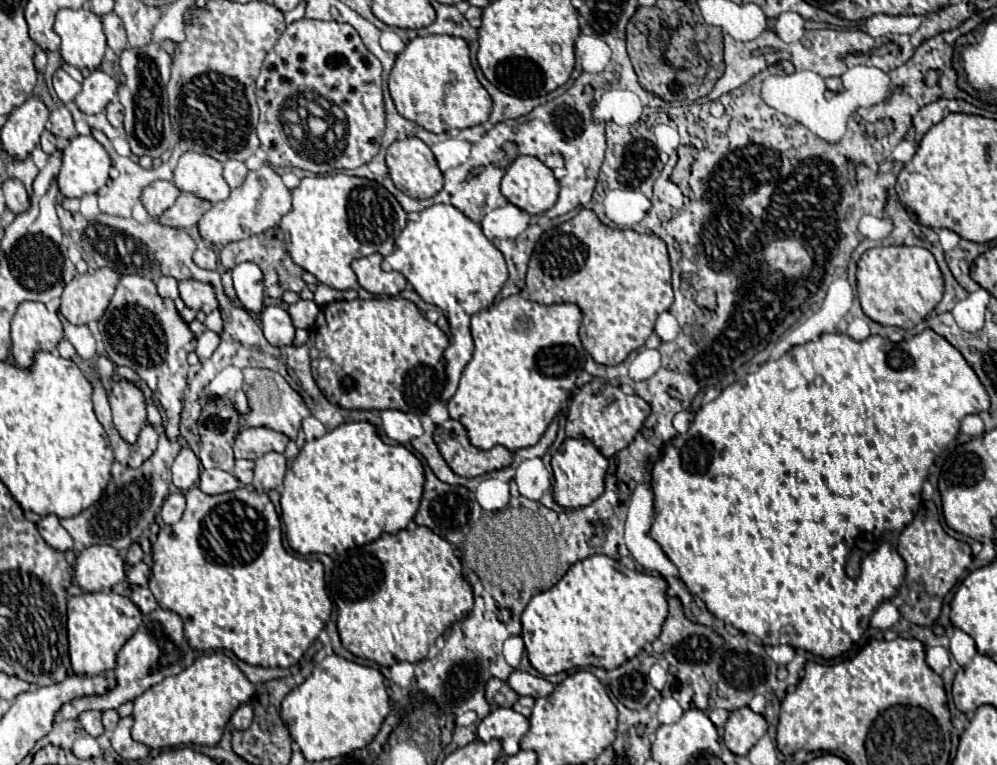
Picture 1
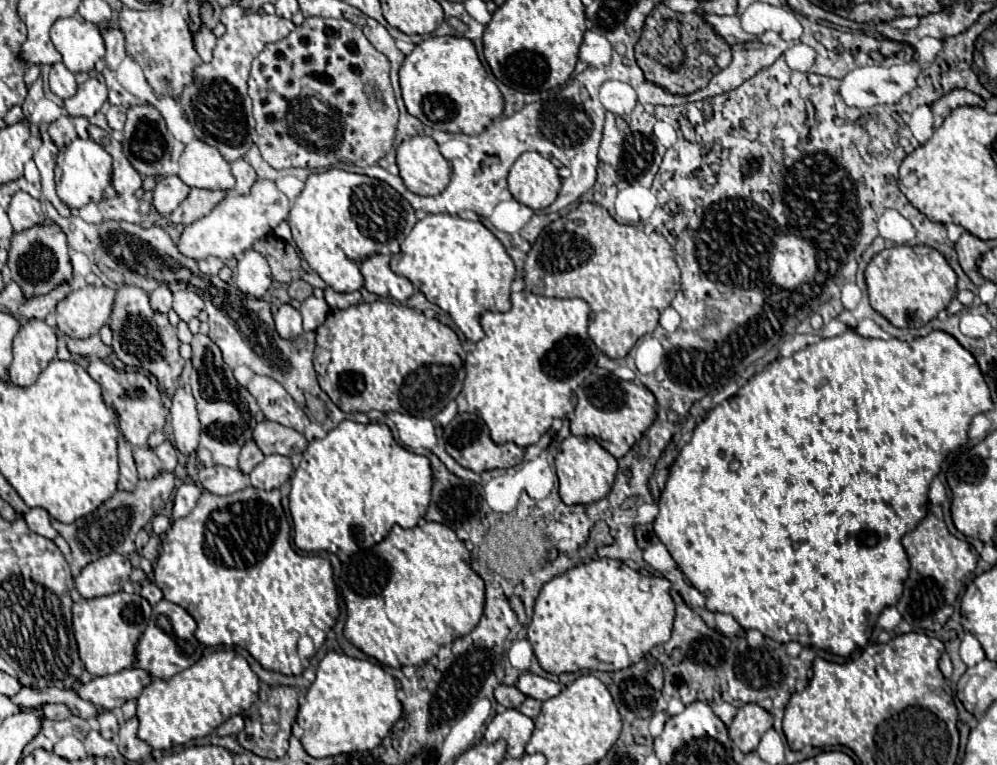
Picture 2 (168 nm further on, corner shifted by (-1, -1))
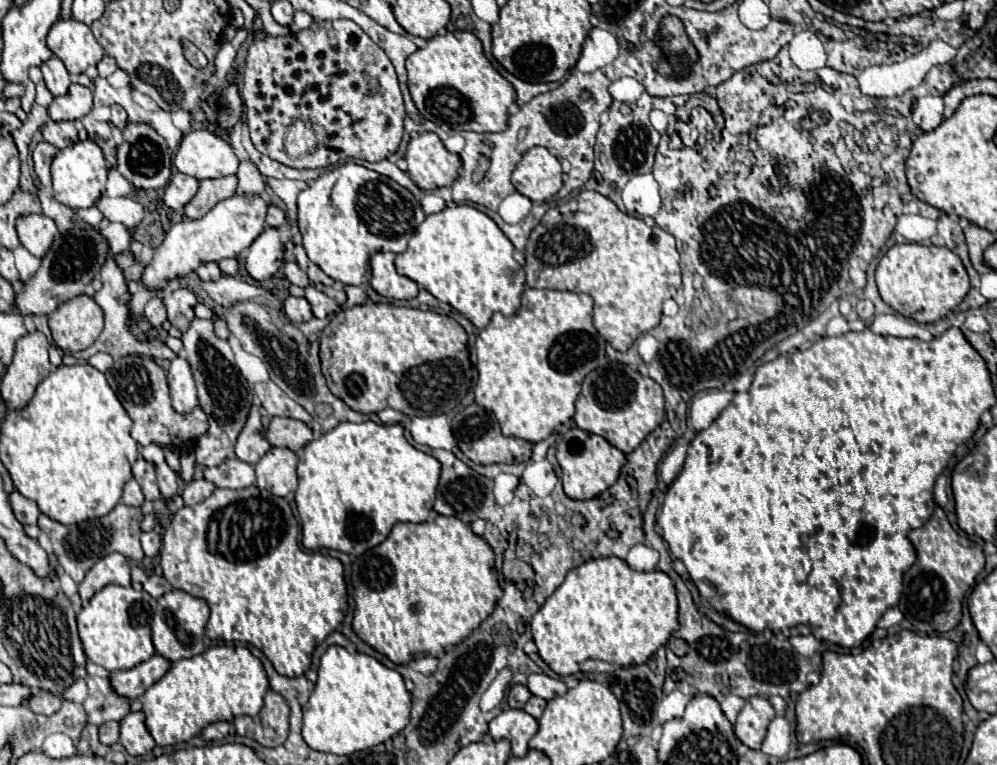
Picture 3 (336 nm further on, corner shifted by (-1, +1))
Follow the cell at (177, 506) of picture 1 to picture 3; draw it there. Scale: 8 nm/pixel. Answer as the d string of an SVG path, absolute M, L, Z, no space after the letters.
M193 479L193 481L185 483L181 497L183 497L185 505L197 505L197 503L205 501L213 491L215 491L215 485L211 481L205 481L205 479L195 481Z

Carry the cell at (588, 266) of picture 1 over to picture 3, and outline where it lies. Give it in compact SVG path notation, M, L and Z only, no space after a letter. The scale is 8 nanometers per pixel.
M581 191L569 201L551 207L543 215L541 223L531 231L529 243L525 247L525 259L527 287L591 295L595 301L593 325L599 335L617 351L627 351L641 333L657 327L663 301L673 297L675 287L681 287L675 239L657 225L651 229L641 219L621 213L613 201L597 191Z

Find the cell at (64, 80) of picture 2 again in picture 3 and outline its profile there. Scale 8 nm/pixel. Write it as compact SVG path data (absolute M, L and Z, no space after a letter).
M51 57L49 61L45 61L41 65L41 71L43 71L43 77L45 77L45 83L47 83L47 89L53 93L53 95L63 95L67 93L69 85L71 85L71 75L69 71L65 69L63 61L57 59L57 57Z

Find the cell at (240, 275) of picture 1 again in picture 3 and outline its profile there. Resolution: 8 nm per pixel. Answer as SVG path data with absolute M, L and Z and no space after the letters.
M267 227L249 247L245 257L245 269L251 279L269 279L283 263L283 245L279 239L279 229Z

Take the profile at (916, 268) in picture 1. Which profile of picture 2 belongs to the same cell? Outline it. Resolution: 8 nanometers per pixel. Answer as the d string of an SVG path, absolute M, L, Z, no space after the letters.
M899 245L883 249L865 269L871 307L895 327L925 327L939 311L947 309L957 293L957 275L947 259L933 247Z

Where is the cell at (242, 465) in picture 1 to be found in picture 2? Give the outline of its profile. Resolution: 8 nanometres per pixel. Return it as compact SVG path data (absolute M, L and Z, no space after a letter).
M249 439L245 445L243 445L243 449L241 449L241 453L239 453L239 469L243 471L243 473L249 473L255 465L259 465L261 461L263 461L263 453L261 453L261 449L255 445L255 441L253 439Z

